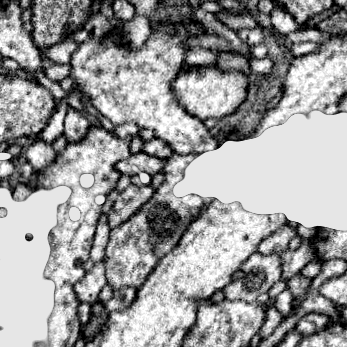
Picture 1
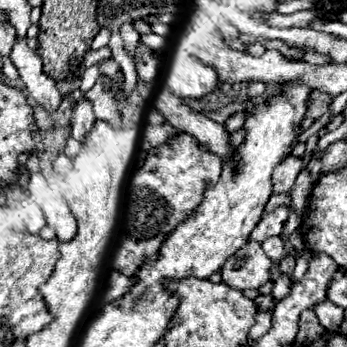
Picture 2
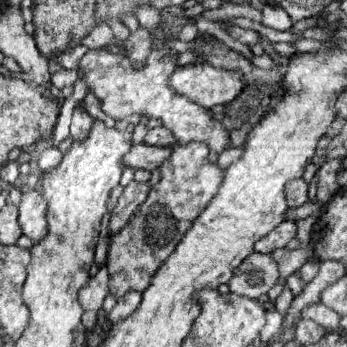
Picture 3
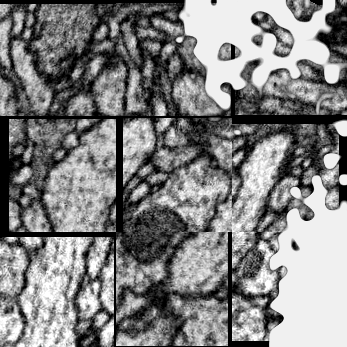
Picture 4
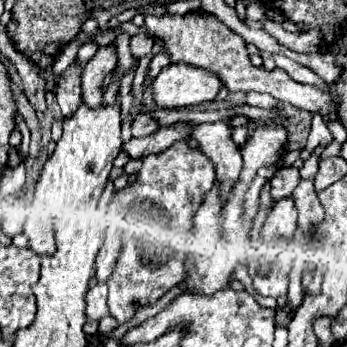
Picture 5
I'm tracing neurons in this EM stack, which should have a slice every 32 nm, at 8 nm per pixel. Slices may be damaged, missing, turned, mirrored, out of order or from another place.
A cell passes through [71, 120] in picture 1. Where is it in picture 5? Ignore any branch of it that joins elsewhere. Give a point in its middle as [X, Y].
[69, 94]

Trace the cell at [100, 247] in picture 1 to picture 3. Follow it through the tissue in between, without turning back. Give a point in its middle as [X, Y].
[102, 251]

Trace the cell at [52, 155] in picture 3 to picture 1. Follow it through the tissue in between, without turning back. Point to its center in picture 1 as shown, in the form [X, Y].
[41, 154]

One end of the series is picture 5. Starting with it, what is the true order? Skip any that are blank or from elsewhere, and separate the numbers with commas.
5, 4, 2, 3, 1

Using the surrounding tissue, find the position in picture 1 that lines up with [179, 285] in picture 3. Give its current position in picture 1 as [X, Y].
[175, 288]

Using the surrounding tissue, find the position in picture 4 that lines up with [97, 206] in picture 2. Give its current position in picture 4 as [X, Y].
[75, 210]

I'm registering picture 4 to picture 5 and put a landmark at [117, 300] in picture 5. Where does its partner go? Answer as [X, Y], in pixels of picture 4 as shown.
[109, 296]

